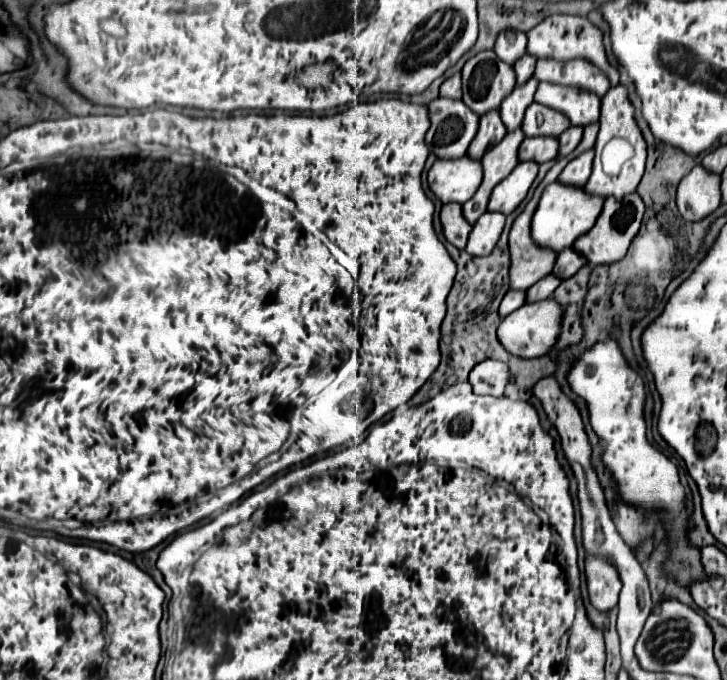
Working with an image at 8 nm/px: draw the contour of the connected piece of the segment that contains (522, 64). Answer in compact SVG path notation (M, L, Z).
M524 54L524 56L518 60L518 64L514 64L518 84L524 84L528 78L532 78L530 74L534 74L534 64L536 64L536 58L530 58L530 54Z

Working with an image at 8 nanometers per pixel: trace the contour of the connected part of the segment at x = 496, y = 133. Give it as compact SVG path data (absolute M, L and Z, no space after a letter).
M492 110L490 114L482 114L480 116L480 128L478 128L478 134L468 148L468 156L480 160L486 150L490 150L494 144L498 144L504 138L506 132L508 130L506 130L498 110Z

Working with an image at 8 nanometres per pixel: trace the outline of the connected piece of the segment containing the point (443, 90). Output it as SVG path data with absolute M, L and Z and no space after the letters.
M456 72L454 76L446 78L440 86L440 96L446 96L446 98L460 98L462 96L462 82L460 82L460 72Z

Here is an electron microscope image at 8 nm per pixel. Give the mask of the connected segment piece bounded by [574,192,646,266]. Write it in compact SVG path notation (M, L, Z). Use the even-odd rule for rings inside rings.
M638 192L622 198L622 202L618 202L616 198L606 198L602 214L598 216L594 228L590 232L582 234L574 242L574 250L580 252L582 256L586 256L590 266L612 264L612 262L622 260L626 250L628 250L628 246L630 246L630 242L632 242L632 238L638 234L638 228L640 228L640 222L644 218L644 212L646 212L646 206L644 206L644 202L642 202Z

